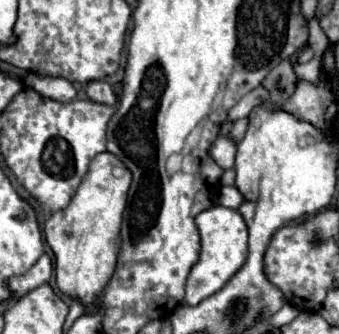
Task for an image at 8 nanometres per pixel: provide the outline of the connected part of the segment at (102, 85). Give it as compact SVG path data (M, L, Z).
M90 81L86 85L86 95L96 101L96 103L108 103L108 105L114 105L118 99L110 87L110 83L106 81Z

